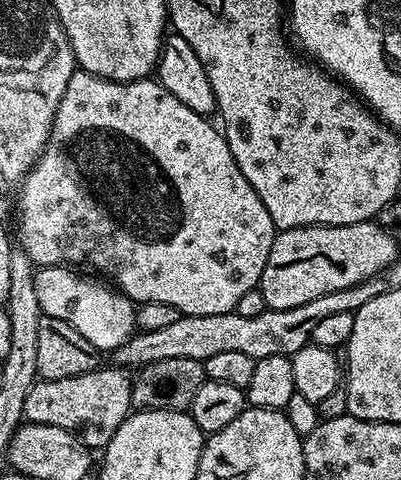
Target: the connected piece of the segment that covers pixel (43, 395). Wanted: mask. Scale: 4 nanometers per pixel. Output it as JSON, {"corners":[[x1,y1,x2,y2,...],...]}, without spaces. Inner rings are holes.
{"corners":[[99,366,94,372,75,374,75,378,59,378,58,380,38,379,30,386,26,396,24,419,30,424,43,426,59,426,63,430,73,432,90,450,103,450,107,442,119,430,119,426,131,414,133,408,133,376,126,369,116,366]]}

